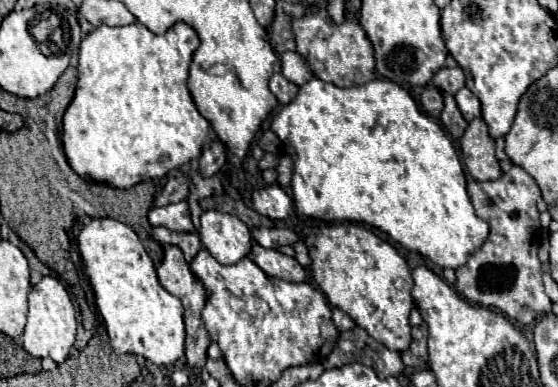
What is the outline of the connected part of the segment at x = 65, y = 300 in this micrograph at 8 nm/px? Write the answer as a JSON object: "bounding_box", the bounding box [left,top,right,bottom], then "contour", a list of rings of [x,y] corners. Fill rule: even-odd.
{"bounding_box":[22,277,76,363],"contour":[[[42,277],[28,295],[28,321],[22,333],[22,347],[34,357],[52,357],[56,363],[62,363],[74,345],[76,325],[74,305],[62,283],[54,277]]]}

